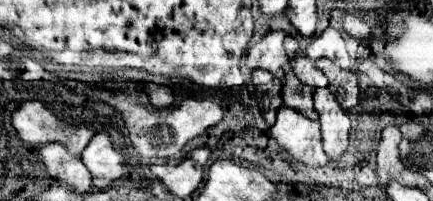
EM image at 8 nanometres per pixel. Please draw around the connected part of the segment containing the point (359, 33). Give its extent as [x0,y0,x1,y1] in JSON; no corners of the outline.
[343,17,369,39]

